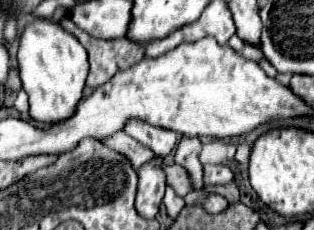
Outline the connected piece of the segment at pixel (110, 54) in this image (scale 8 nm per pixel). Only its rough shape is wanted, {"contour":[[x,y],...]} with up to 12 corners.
{"contour":[[65,16],[59,24],[85,46],[87,86],[99,88],[117,70],[145,56],[129,38],[93,40]]}

